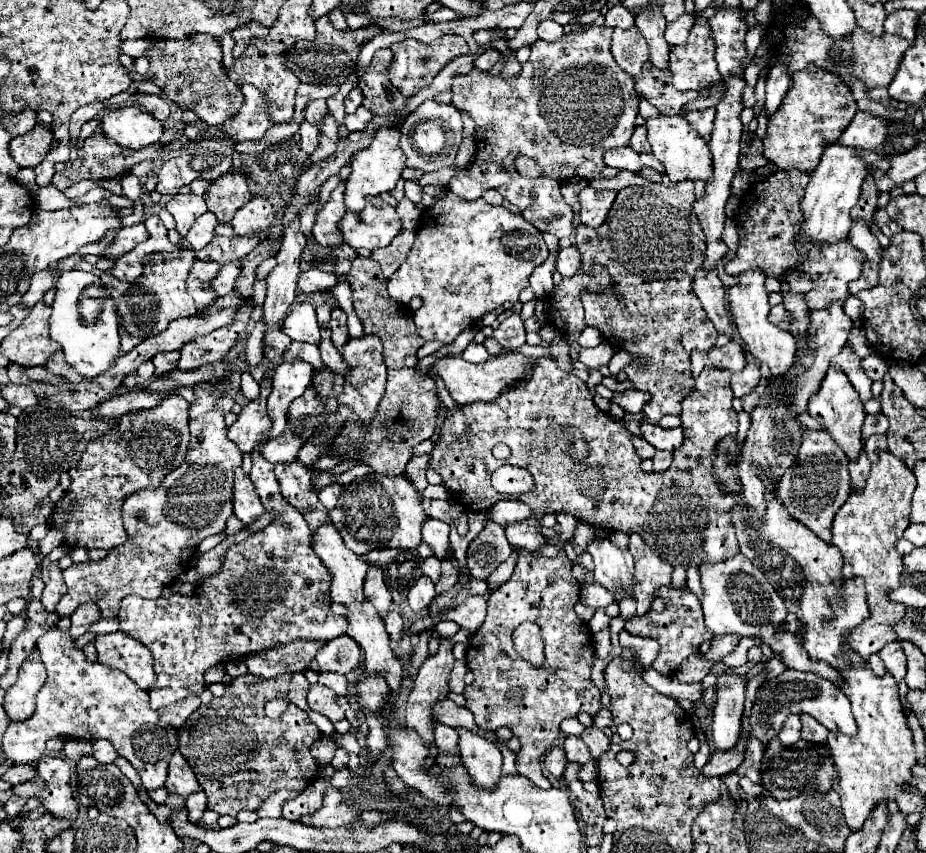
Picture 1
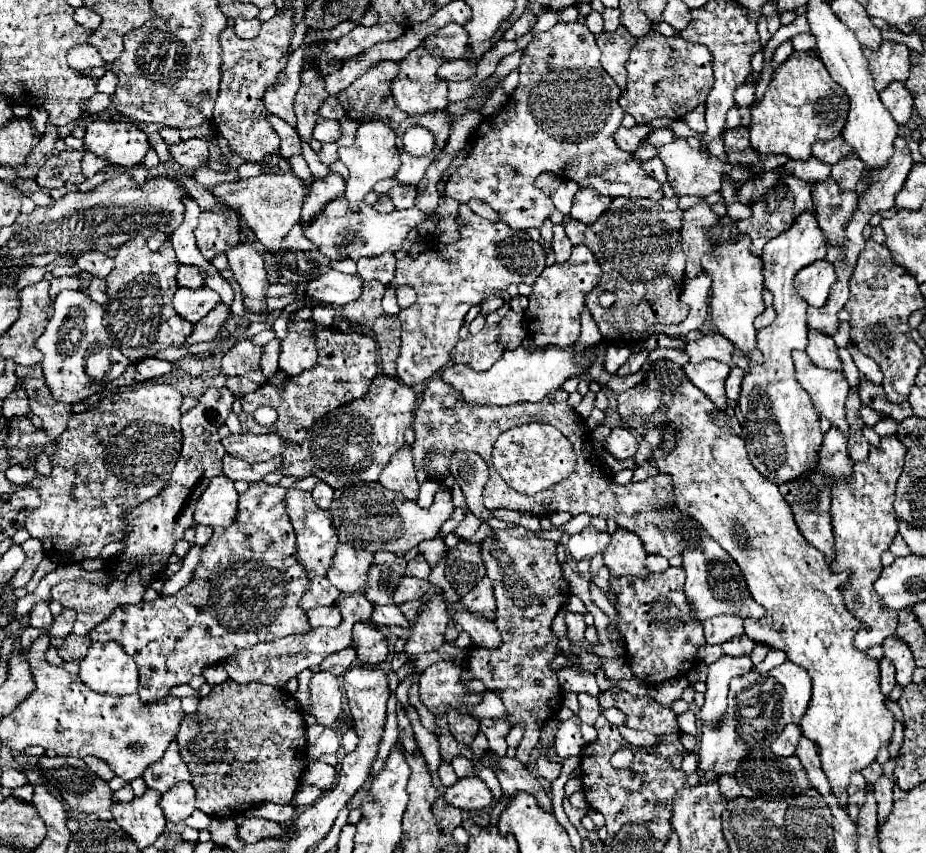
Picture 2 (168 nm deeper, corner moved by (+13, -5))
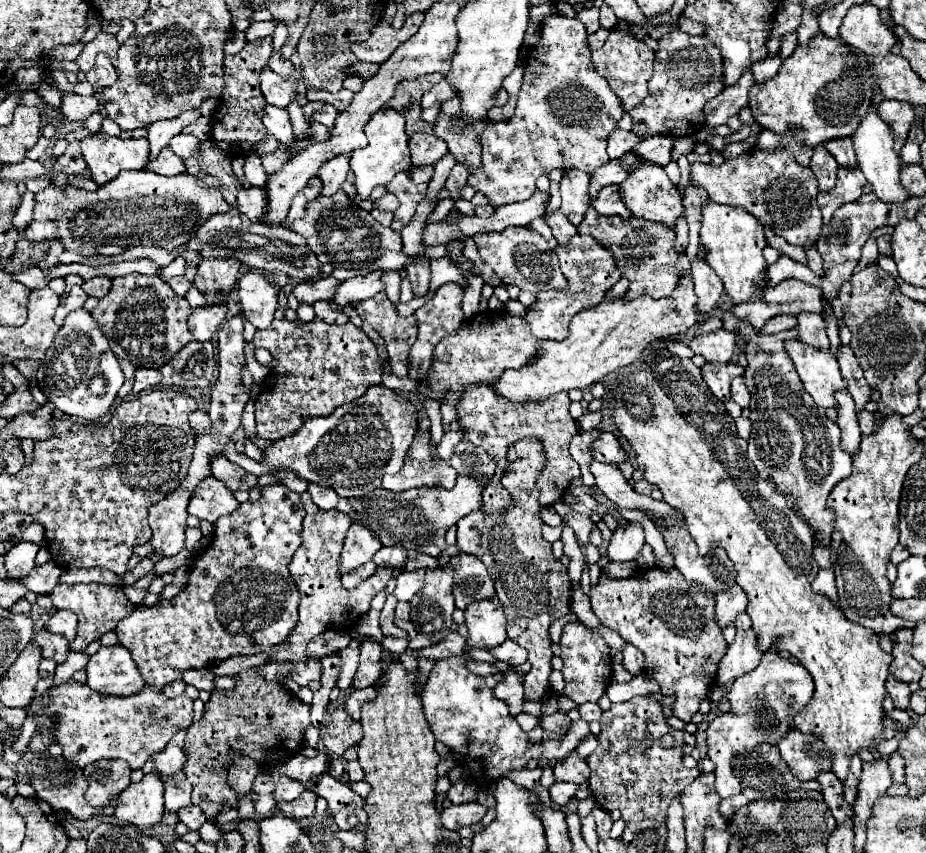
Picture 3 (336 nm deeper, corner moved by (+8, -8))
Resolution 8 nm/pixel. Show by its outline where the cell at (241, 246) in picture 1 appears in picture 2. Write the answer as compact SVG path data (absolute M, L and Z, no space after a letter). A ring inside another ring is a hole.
M183 264L179 268L179 276L177 276L177 284L185 286L185 288L199 288L203 284L203 276L201 276L201 268L195 264Z

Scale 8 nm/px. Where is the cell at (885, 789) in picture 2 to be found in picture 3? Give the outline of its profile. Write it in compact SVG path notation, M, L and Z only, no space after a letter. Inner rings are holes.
M898 751L890 755L888 765L890 765L890 771L892 771L892 779L894 779L896 783L904 783L904 759L900 757Z

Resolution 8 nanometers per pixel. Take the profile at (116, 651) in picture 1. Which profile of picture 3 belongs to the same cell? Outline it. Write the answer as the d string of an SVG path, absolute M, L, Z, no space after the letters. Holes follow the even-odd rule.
M122 645L100 647L86 665L86 685L108 695L128 697L144 687L144 679L130 653Z

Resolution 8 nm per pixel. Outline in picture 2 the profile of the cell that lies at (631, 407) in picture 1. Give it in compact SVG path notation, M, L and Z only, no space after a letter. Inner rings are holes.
M659 360L657 370L651 368L647 380L641 388L631 388L619 394L617 412L621 418L633 420L633 428L643 434L647 428L655 426L651 420L653 412L657 412L659 406L667 406L667 422L673 422L677 428L677 446L667 456L661 452L661 448L653 454L659 472L673 476L679 510L693 516L703 526L703 530L737 560L751 596L757 600L757 604L767 608L767 616L763 620L745 624L745 634L755 642L765 642L771 648L785 650L787 658L793 664L809 672L813 680L813 696L809 710L803 716L801 730L803 736L807 736L819 748L821 768L831 784L831 792L839 800L839 806L847 808L847 786L851 774L873 764L881 746L891 744L895 724L895 718L887 710L885 696L879 688L877 660L869 660L853 646L855 632L867 626L845 608L843 590L849 580L849 572L831 572L825 554L801 536L787 502L777 490L777 484L763 478L749 462L745 440L741 438L741 424L737 424L737 418L731 418L725 412L717 410L715 404L683 376L683 368L671 360Z

